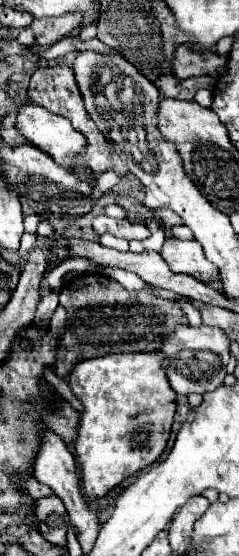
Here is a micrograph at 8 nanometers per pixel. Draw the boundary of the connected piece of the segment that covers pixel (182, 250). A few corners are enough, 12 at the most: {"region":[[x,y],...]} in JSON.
{"region":[[166,230],[160,254],[174,272],[204,284],[218,282],[218,268],[196,240]]}

